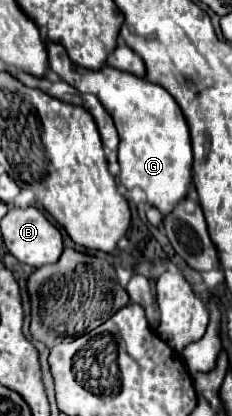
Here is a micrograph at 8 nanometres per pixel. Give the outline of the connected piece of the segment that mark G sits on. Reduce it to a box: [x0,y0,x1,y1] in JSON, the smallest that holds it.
[49,43,191,213]

